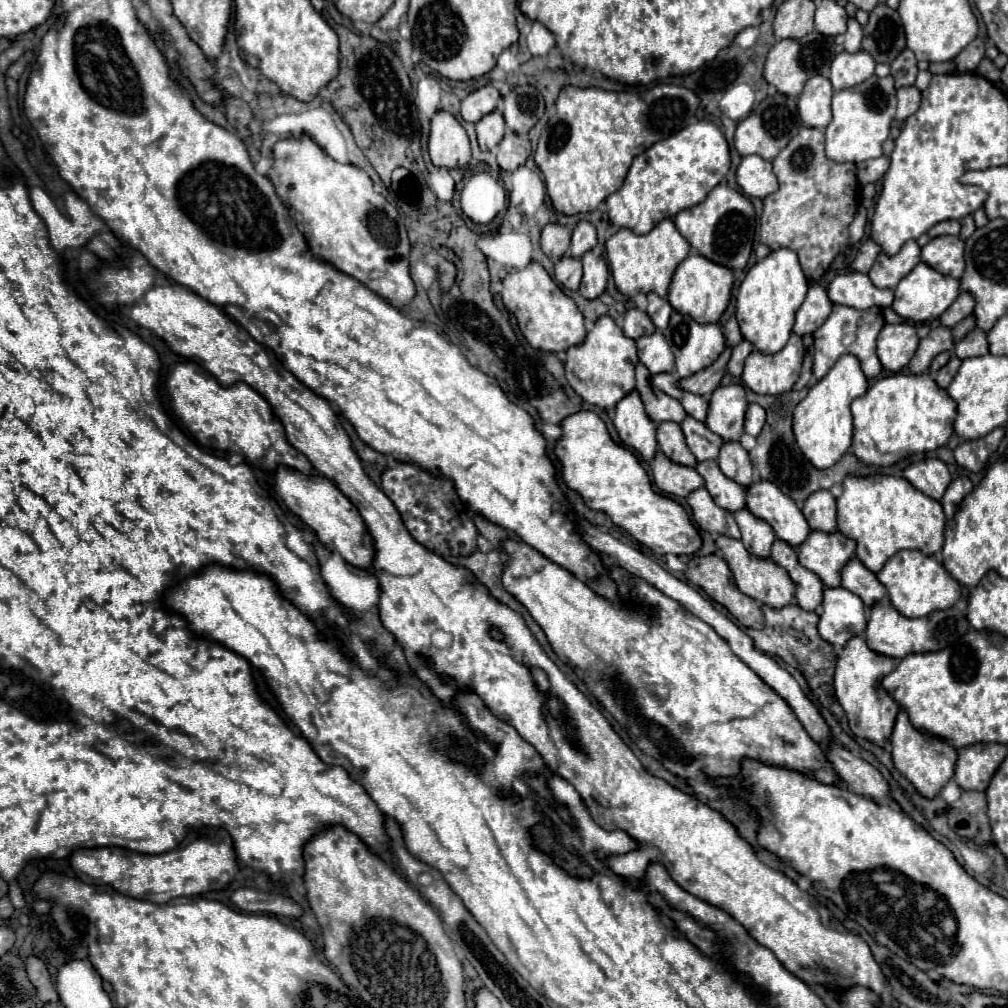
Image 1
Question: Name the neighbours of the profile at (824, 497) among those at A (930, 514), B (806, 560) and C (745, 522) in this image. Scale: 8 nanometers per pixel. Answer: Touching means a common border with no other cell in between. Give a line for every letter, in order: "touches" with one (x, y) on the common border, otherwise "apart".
A: touches (836, 514)
B: touches (824, 531)
C: apart

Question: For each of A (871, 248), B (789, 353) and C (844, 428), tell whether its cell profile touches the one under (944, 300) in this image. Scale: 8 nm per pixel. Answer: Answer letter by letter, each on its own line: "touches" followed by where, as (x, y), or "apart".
A: apart
B: apart
C: apart

